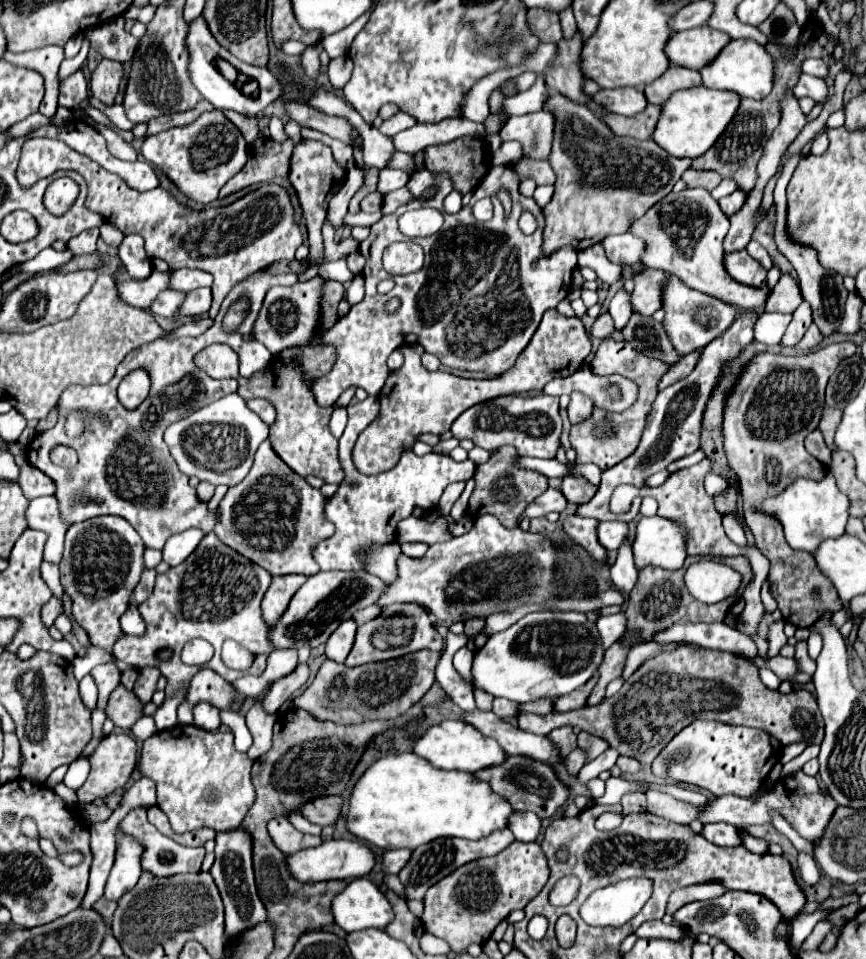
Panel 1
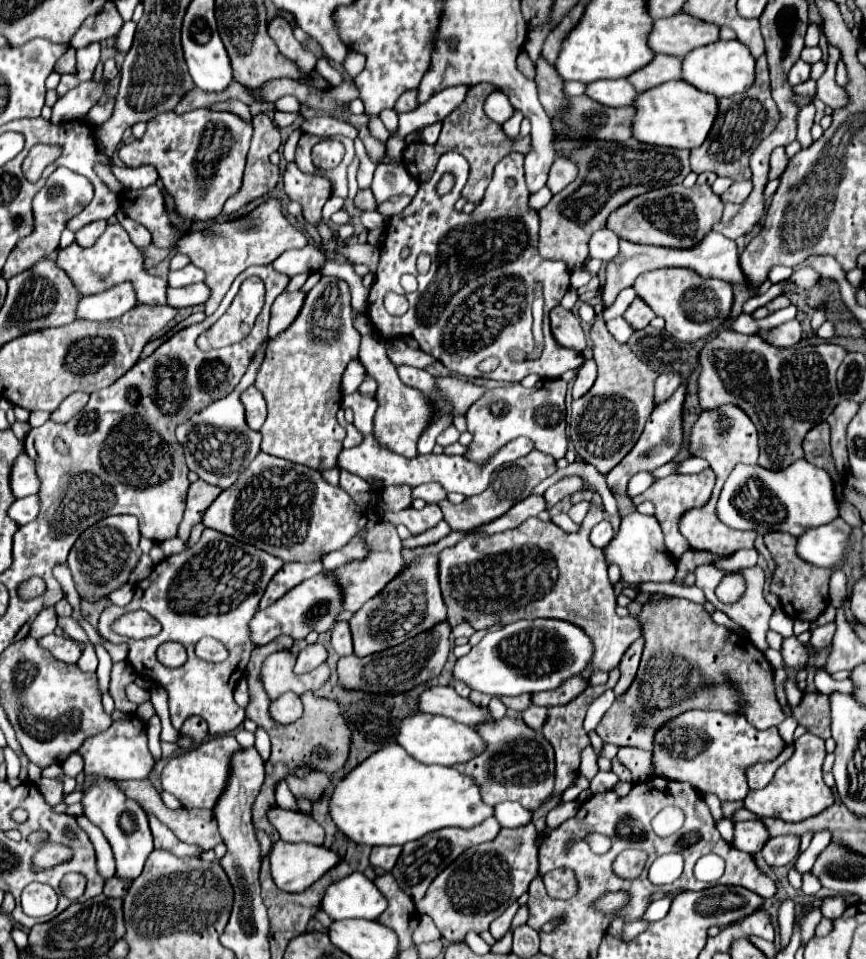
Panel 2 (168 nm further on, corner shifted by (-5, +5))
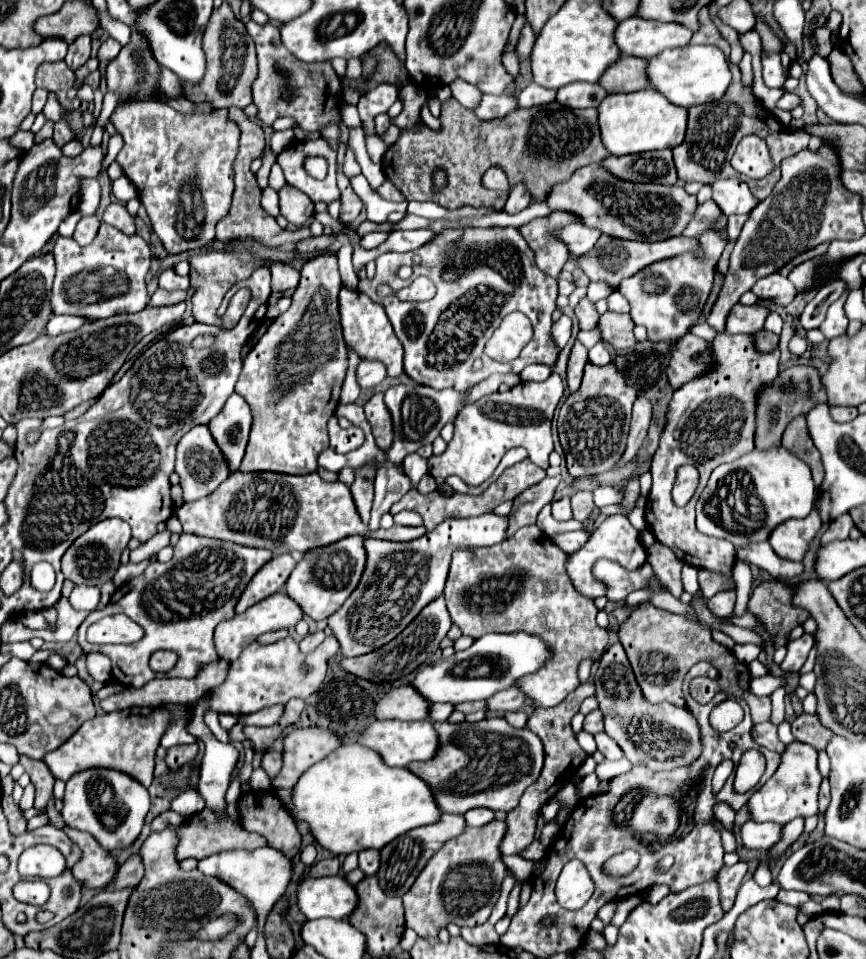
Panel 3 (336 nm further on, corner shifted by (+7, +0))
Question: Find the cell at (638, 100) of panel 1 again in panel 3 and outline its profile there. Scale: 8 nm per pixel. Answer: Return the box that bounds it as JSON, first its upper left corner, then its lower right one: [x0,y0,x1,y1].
[556,82,608,108]

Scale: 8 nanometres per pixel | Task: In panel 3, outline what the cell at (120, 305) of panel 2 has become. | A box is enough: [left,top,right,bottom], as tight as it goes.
[46,314,88,336]

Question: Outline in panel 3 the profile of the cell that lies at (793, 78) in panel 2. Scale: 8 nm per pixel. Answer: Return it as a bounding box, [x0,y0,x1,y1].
[762,54,788,88]

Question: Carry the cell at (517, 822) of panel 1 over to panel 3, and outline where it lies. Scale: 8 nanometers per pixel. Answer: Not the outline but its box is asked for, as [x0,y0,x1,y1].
[464,808,496,828]

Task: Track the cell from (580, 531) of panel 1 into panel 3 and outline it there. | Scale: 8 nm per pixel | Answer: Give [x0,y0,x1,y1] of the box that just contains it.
[552,498,572,522]

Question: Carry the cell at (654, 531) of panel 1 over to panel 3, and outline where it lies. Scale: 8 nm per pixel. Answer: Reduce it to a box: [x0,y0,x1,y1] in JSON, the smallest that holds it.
[568,516,646,598]

